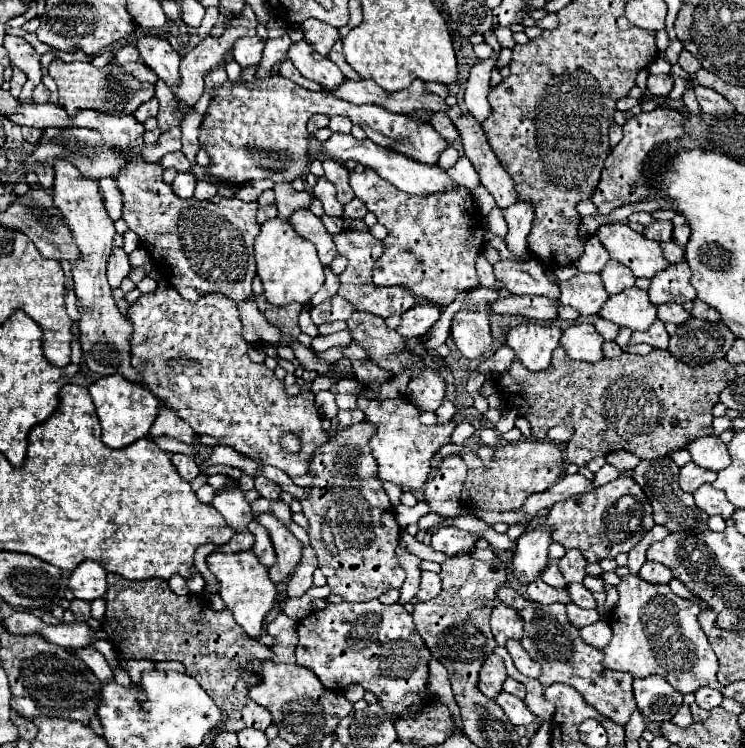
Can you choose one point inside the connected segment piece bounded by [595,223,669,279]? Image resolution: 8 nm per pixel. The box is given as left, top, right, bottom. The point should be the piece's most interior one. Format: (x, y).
(644, 257)

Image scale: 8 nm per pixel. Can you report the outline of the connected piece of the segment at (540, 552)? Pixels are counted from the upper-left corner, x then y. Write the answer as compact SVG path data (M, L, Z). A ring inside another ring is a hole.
M539 525L537 529L525 531L517 539L517 551L513 557L513 573L525 583L537 579L539 569L547 563L547 551L553 543L551 531L547 525Z

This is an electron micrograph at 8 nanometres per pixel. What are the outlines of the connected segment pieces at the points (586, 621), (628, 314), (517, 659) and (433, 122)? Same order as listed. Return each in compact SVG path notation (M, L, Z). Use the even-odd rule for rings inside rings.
M567 603L565 607L567 607L569 623L573 623L573 627L577 627L577 629L599 621L599 613L595 609L581 609L581 607L573 605L573 603Z
M631 287L619 295L611 295L601 307L599 317L631 331L645 331L657 319L657 307L649 301L647 291Z
M509 639L505 649L509 651L509 655L511 655L511 659L513 659L519 673L523 673L527 677L533 677L533 679L537 679L541 675L541 665L535 659L531 659L531 655L521 647L519 641Z
M431 113L427 121L447 143L453 143L453 141L459 139L459 133L457 133L455 125L451 123L451 119L445 113Z

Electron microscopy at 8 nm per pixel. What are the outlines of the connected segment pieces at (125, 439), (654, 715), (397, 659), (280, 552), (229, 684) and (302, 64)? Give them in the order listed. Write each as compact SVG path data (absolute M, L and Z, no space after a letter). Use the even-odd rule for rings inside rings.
M121 375L101 377L89 387L89 395L93 399L93 405L95 405L99 423L101 423L101 431L103 431L101 439L111 449L123 449L135 443L137 439L147 437L159 413L159 401L155 399L155 395L147 387L139 383L131 383Z
M659 675L635 679L633 697L635 697L637 709L643 713L643 717L647 717L649 721L655 721L655 723L673 719L673 715L683 705L683 695L679 691L675 691Z
M377 599L367 603L337 603L327 605L321 611L313 611L311 615L303 617L297 623L299 633L299 645L297 645L297 663L301 667L311 669L319 681L333 689L341 691L351 683L359 683L365 687L365 691L371 691L377 695L379 703L385 709L385 715L391 719L415 719L417 713L421 713L425 699L429 697L427 689L427 675L429 675L429 649L423 643L421 635L417 633L411 615L405 611L403 605L383 605Z
M261 513L257 517L257 521L269 531L269 537L271 537L271 543L273 543L275 555L277 555L275 565L269 569L269 579L273 583L281 583L297 567L297 563L301 559L301 547L303 545L283 523L273 519L271 513Z
M107 575L107 613L101 621L103 631L109 635L115 651L129 659L149 661L181 661L187 667L187 675L197 679L203 691L215 701L215 705L227 713L227 723L219 731L241 731L245 727L265 731L271 725L271 715L261 705L249 699L249 685L255 685L259 677L243 671L253 659L273 657L271 649L257 639L249 639L241 627L237 627L229 611L215 613L203 595L173 595L163 579L129 581L121 575Z
M299 41L291 45L289 59L293 61L293 65L303 77L317 81L319 85L323 85L325 91L333 91L333 87L339 87L341 83L345 83L345 77L339 71L339 67L331 63L329 57L313 53L313 47L307 41Z

